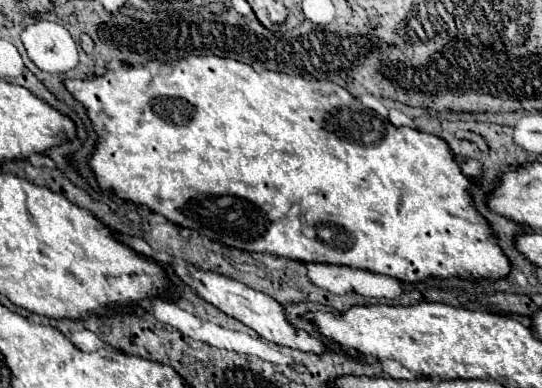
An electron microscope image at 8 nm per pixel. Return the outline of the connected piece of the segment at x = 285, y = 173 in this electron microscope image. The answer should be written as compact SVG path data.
M187 56L177 62L151 60L145 66L119 66L105 68L105 74L85 80L65 80L67 92L85 106L93 130L97 134L95 148L87 158L97 184L103 190L115 192L121 200L129 200L139 206L147 206L151 212L165 216L171 224L195 230L197 234L233 246L245 252L267 252L285 256L299 262L327 262L343 264L375 274L391 276L401 282L419 282L429 276L433 278L505 278L511 270L507 256L497 246L487 220L475 210L471 196L467 194L469 178L461 174L461 164L453 160L453 154L445 140L419 132L415 128L395 128L387 118L375 110L363 106L355 96L337 84L323 80L305 80L301 76L289 76L271 70L253 70L249 64L219 56Z

